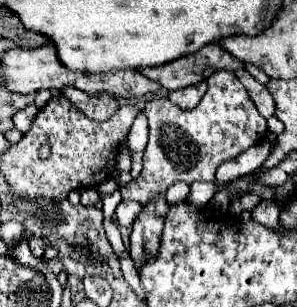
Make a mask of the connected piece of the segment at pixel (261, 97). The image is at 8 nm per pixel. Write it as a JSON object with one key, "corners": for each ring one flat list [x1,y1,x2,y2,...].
{"corners":[[244,69,236,71,236,77,238,77,238,79,242,81,242,85,248,89,248,93,250,93,250,97,252,97,252,101,254,101,258,113,264,115,266,119,272,117,272,115,274,115,274,103,272,103,272,97,270,97,268,89,266,89,262,83,258,83,258,81,256,81,248,71,244,71]]}

